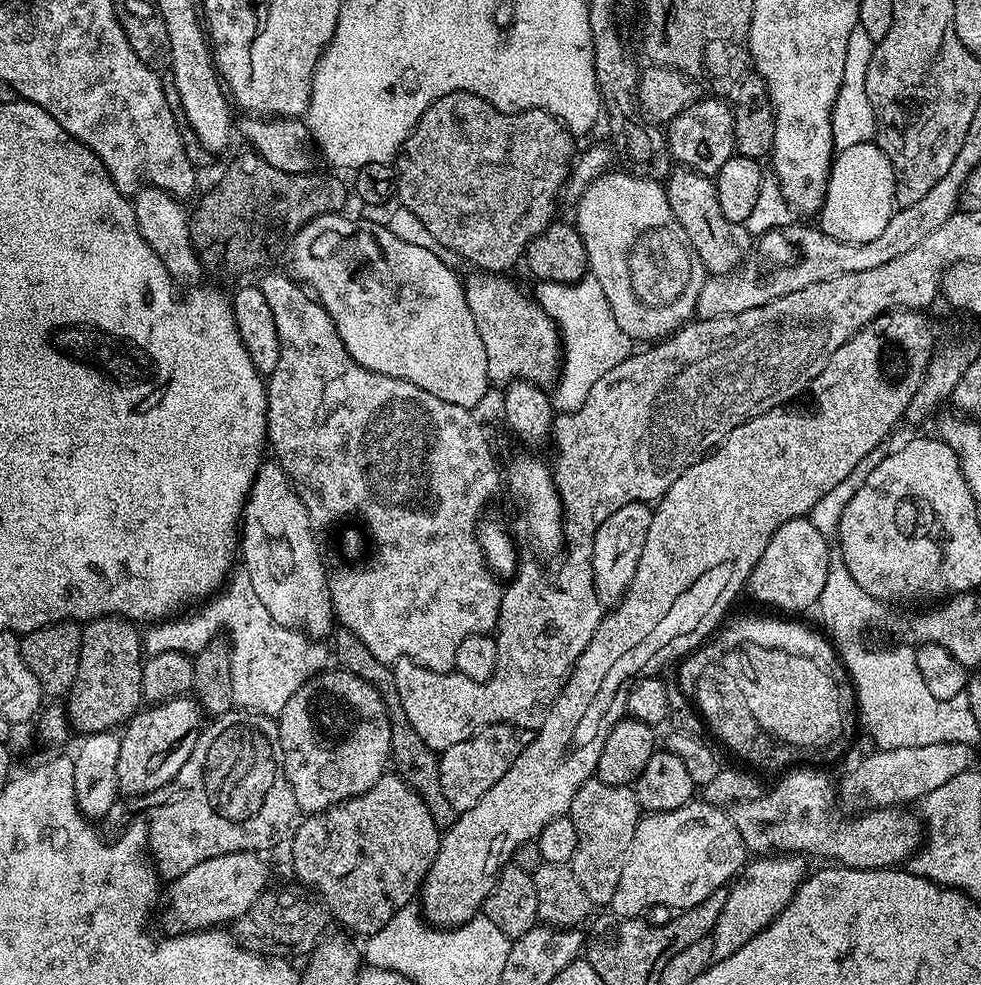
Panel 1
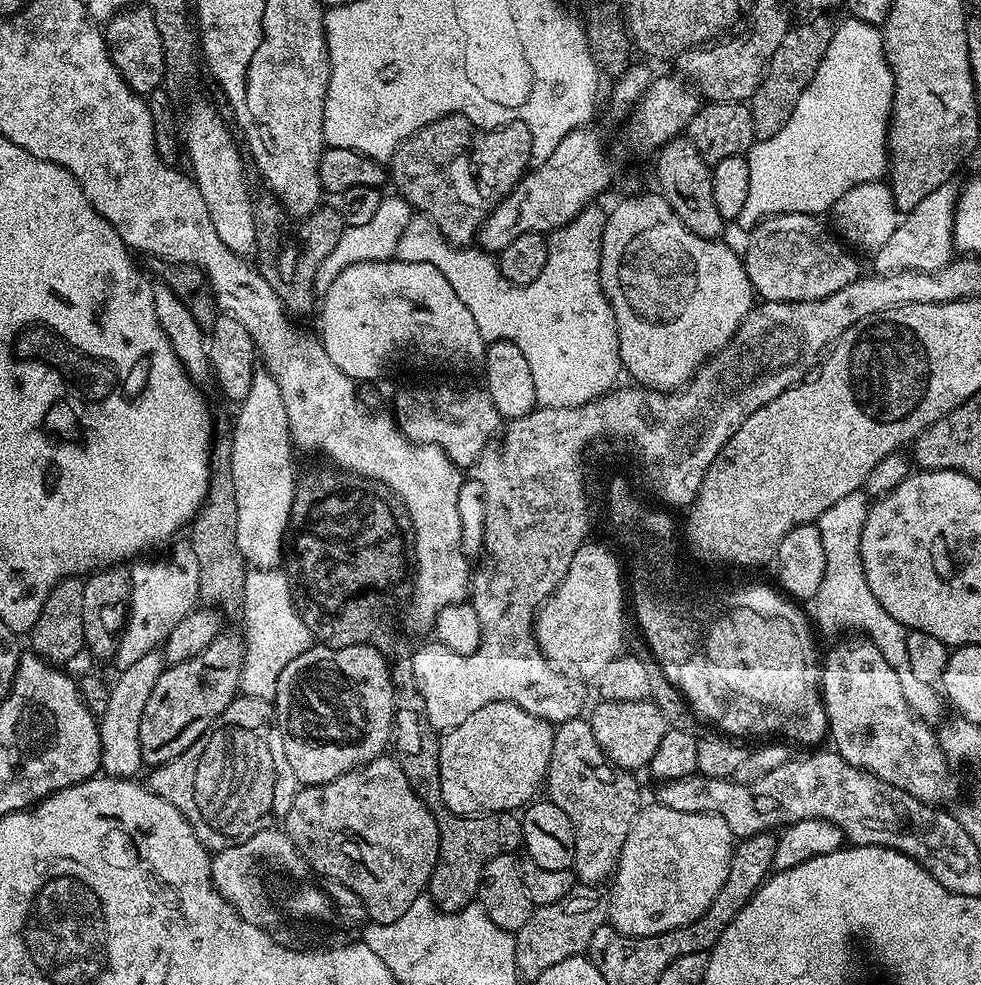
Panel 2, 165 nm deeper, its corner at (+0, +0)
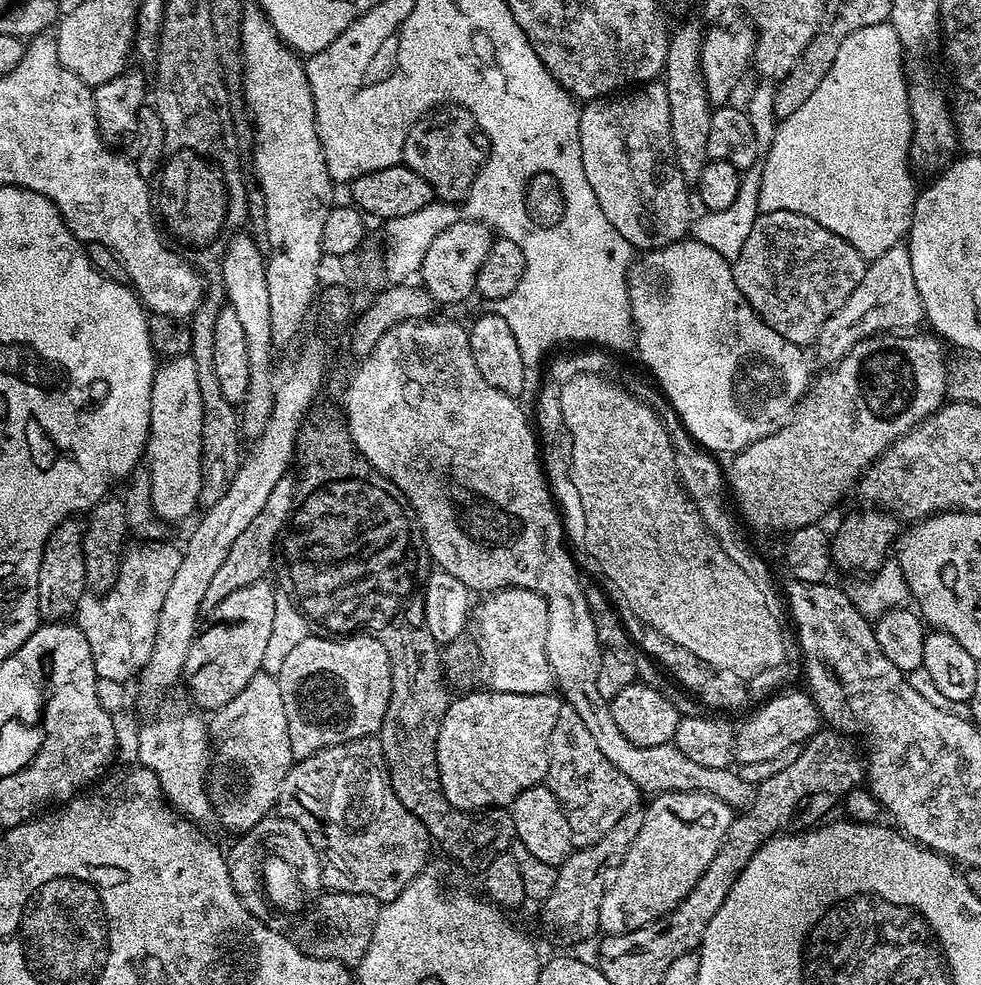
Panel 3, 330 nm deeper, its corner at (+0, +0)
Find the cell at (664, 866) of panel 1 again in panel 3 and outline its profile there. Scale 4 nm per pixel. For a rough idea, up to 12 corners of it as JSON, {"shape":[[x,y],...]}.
{"shape":[[662,792],[598,910],[600,932],[677,908],[733,808]]}

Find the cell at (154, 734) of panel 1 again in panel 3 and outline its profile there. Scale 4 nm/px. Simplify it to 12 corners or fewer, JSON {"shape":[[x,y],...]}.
{"shape":[[277,589],[222,598],[184,663],[197,709],[226,706],[261,671]]}

